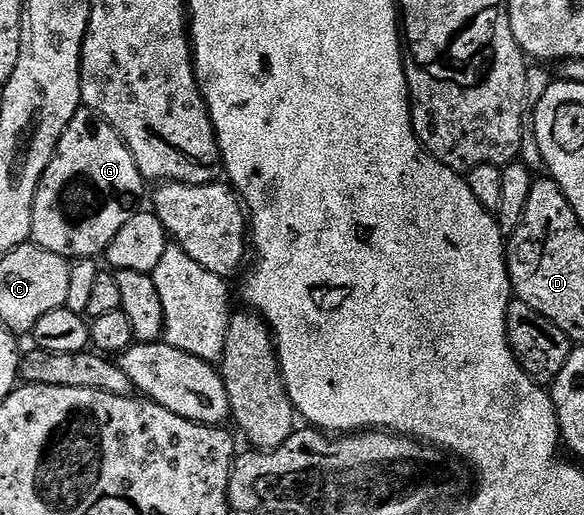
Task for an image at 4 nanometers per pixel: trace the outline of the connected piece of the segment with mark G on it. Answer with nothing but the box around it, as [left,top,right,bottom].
[31,108,146,260]

